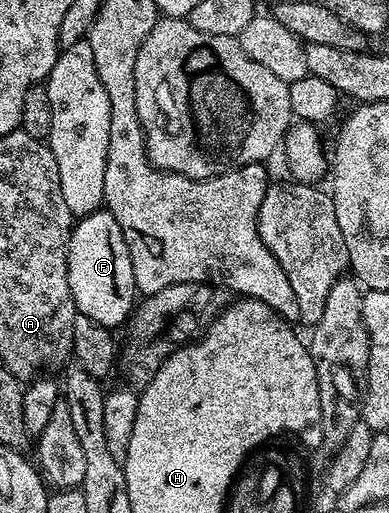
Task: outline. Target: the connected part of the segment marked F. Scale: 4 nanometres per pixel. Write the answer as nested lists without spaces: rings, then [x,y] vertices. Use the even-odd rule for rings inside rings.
[[[100,209],[92,215],[84,215],[72,226],[67,246],[67,268],[69,289],[78,314],[112,329],[122,328],[128,322],[137,303],[133,261],[129,257],[121,225],[117,225],[110,211]]]

